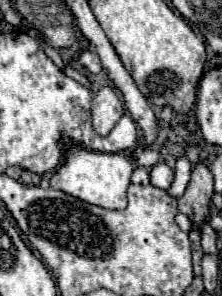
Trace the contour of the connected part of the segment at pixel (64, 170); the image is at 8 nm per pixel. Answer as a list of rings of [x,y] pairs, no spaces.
[[[70,145],[70,149],[66,151],[66,163],[52,175],[50,187],[104,209],[124,209],[132,171],[134,167],[120,153],[96,153],[78,145]]]

